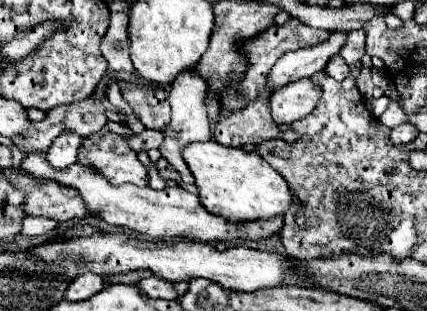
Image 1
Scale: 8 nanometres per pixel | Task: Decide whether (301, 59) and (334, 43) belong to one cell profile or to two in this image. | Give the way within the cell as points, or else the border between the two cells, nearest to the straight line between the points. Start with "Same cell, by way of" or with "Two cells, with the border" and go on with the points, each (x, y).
Same cell, by way of (319, 52)

